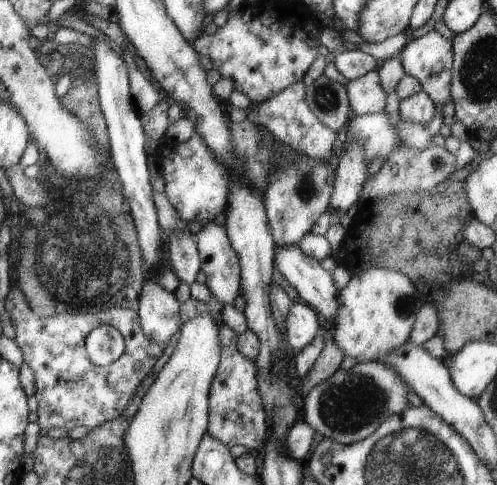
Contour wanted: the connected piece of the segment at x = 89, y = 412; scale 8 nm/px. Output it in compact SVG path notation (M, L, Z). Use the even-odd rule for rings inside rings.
M14 286L6 299L6 310L12 319L16 330L17 344L24 352L24 361L35 371L37 383L37 400L39 401L40 426L42 429L64 427L74 429L78 426L86 426L90 430L98 428L117 419L126 412L128 402L133 398L138 385L148 374L164 353L164 346L152 342L144 334L142 323L137 311L121 306L108 310L97 310L92 313L81 315L62 312L56 316L40 316L35 313L24 289ZM104 325L112 325L122 331L127 340L126 354L108 366L98 366L92 362L87 348L88 337L96 328Z

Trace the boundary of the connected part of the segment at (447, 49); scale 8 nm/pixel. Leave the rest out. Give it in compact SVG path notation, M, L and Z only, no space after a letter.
M437 31L428 32L419 38L409 38L399 52L406 75L420 82L422 89L435 104L444 105L451 95L451 70L453 65L453 43Z

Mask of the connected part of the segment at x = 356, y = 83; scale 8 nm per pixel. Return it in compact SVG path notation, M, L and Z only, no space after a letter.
M378 68L348 82L347 89L354 116L376 114L384 110L387 94L382 88Z

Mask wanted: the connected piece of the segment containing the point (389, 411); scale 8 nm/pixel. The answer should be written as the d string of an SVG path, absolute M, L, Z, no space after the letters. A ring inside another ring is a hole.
M368 361L356 363L348 370L338 369L327 381L314 386L308 394L304 395L304 418L316 432L320 432L324 437L331 438L336 443L350 445L353 442L364 440L375 433L383 422L386 422L392 414L402 414L410 402L408 394L411 388L383 361Z

